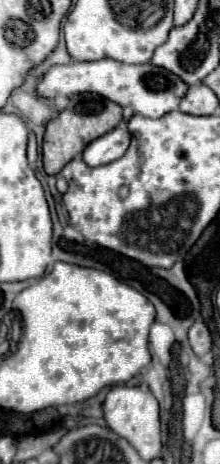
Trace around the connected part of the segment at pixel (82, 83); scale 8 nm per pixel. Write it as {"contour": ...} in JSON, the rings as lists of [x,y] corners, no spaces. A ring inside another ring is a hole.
{"contour":[[[99,59],[89,63],[71,61],[67,65],[53,65],[37,83],[35,93],[43,99],[71,97],[77,93],[97,93],[115,101],[121,107],[131,107],[133,113],[143,117],[161,117],[179,107],[187,85],[173,73],[153,67],[153,65],[119,65],[115,59]]]}

